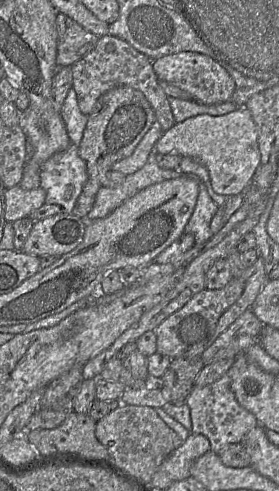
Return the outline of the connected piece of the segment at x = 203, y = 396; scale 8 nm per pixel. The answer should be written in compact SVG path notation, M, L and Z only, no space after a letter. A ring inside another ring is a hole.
M227 373L209 385L194 387L185 403L190 408L191 434L207 437L210 441L210 451L216 454L231 444L240 443L246 434L258 426L255 415L243 408L236 400L231 389L231 378Z

